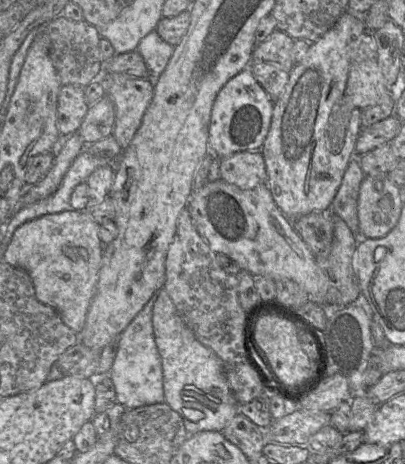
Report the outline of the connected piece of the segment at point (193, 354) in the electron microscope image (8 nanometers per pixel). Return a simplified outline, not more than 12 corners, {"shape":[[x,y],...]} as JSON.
{"shape":[[164,289],[152,325],[165,403],[189,435],[222,432],[240,404],[221,360]]}

